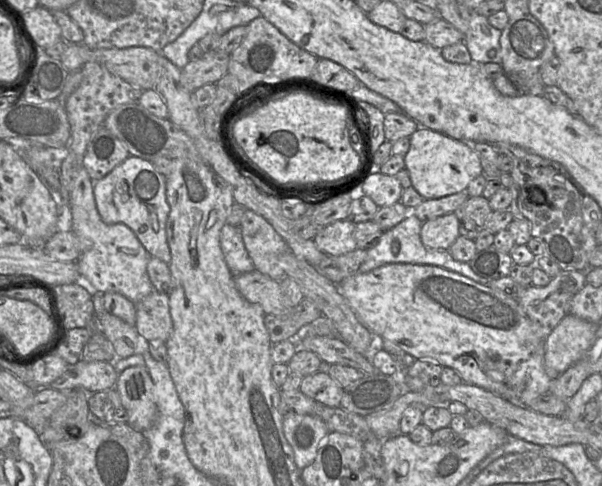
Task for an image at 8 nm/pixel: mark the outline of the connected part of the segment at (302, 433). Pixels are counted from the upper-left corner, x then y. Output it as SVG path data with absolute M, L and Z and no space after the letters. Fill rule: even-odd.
M284 414L283 432L294 452L294 461L302 470L310 465L329 434L326 423L316 416Z

